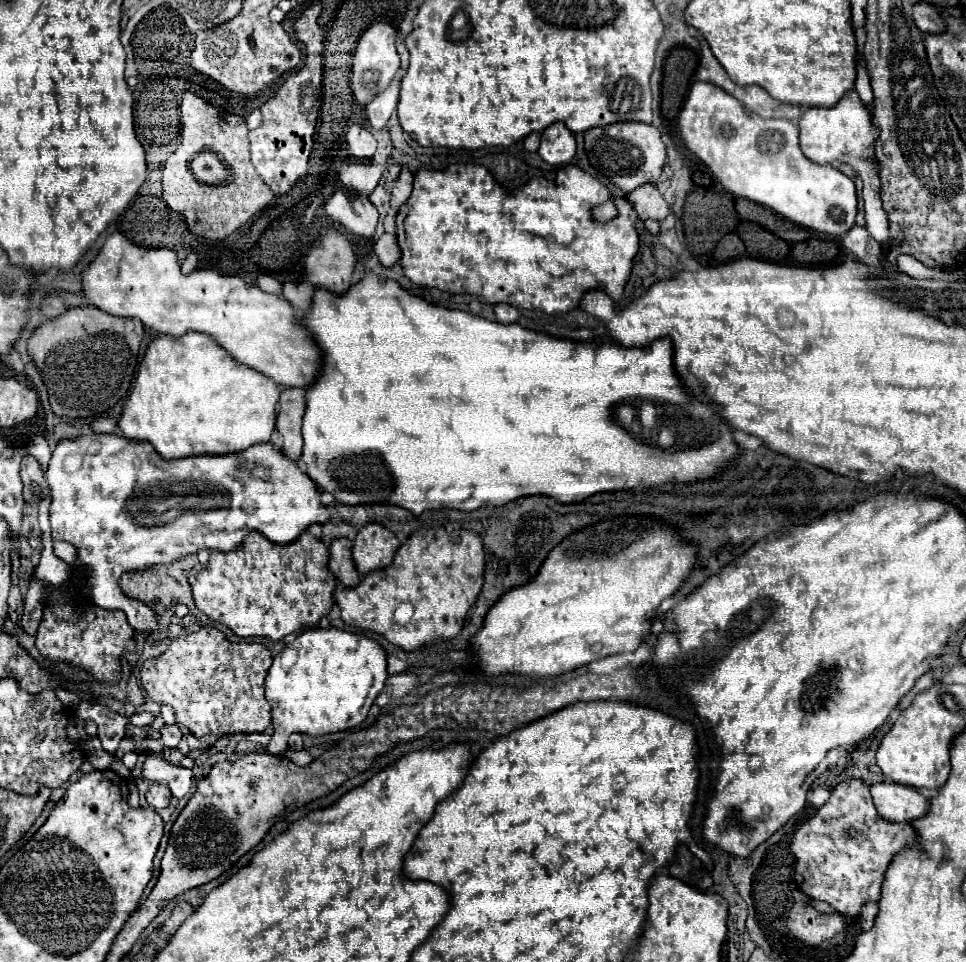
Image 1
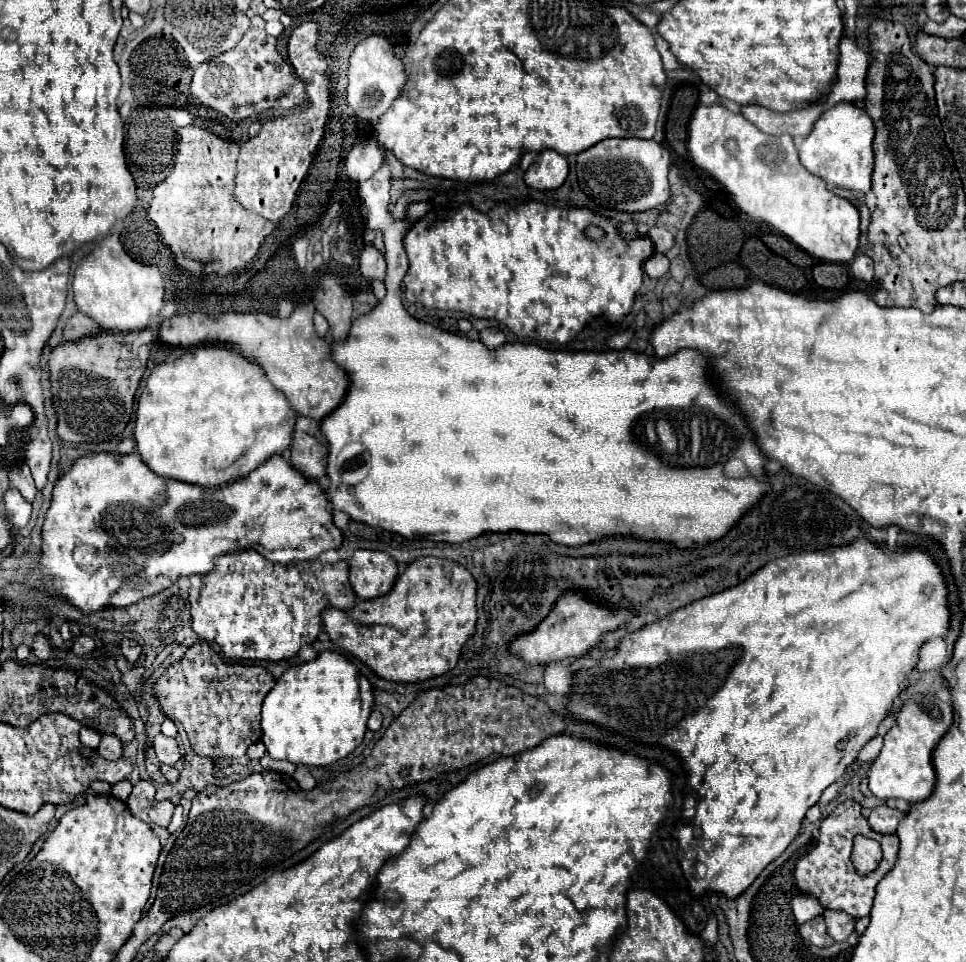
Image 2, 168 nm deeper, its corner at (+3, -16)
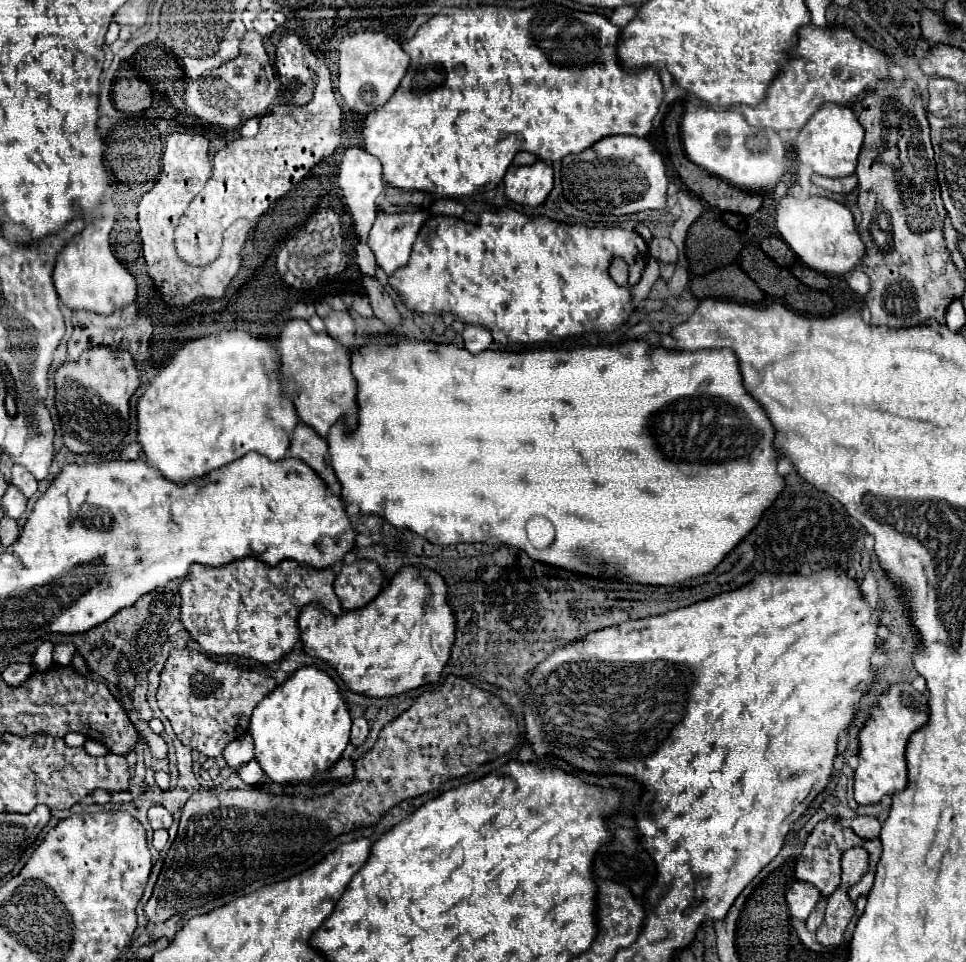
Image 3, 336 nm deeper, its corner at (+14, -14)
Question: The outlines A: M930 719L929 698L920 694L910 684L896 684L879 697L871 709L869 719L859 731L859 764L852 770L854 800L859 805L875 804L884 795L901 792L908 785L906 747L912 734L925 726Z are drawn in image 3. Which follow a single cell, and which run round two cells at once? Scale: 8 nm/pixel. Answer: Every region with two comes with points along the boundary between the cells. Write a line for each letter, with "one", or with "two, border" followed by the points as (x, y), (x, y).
A: one

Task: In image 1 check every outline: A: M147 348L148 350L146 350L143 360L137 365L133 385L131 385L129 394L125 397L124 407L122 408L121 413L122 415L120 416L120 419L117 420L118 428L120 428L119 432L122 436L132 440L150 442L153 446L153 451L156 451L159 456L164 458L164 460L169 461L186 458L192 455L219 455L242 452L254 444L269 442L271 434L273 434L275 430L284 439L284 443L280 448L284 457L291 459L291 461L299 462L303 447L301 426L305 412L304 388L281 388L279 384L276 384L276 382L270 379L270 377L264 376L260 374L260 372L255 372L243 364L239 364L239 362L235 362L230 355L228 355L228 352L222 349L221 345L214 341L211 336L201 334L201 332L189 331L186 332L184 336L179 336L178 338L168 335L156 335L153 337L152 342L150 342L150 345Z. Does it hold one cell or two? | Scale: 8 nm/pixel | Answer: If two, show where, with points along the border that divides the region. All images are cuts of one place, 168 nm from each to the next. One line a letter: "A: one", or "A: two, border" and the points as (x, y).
A: two, border (282, 388), (279, 391), (274, 413), (275, 429)

